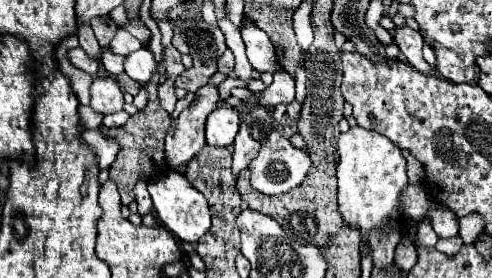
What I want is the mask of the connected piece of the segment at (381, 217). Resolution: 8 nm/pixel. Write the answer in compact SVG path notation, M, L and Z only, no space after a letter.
M351 127L347 133L339 135L337 151L339 211L343 219L347 223L353 223L353 227L359 227L361 233L371 233L373 227L385 227L391 217L401 223L403 217L399 213L399 195L409 183L401 149L379 133Z

